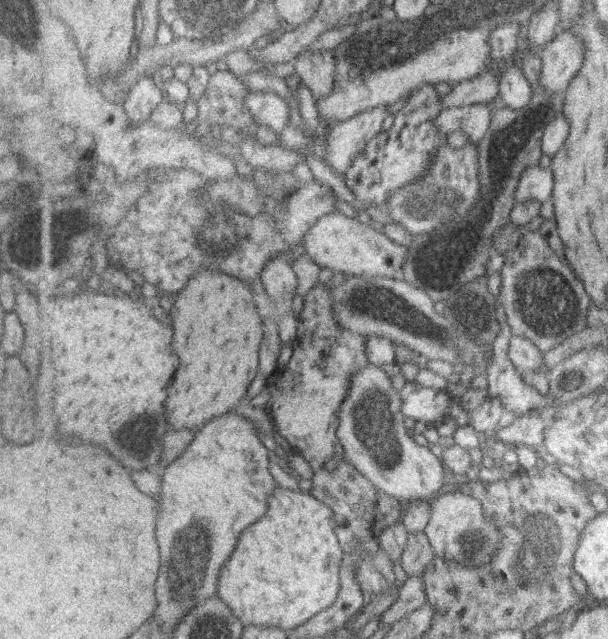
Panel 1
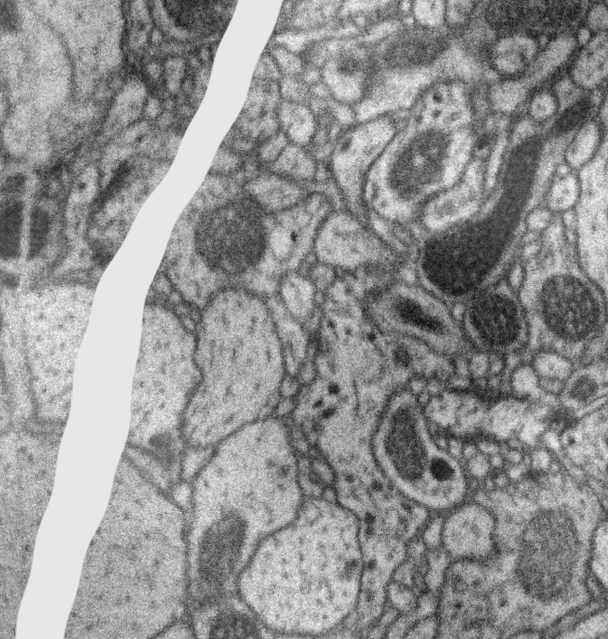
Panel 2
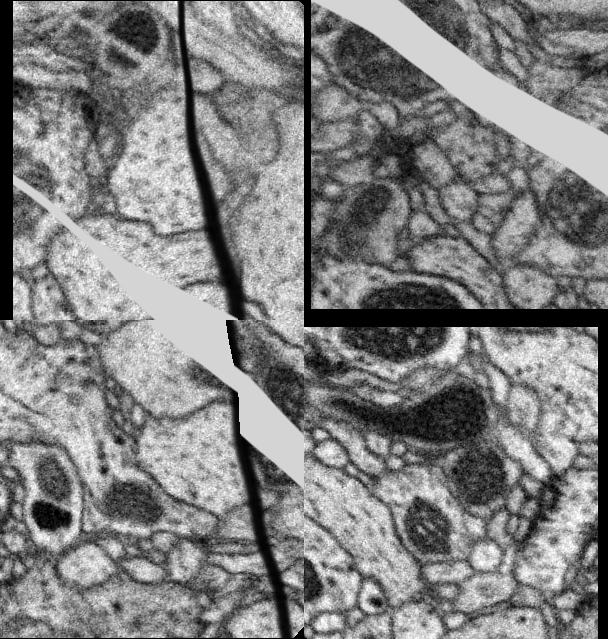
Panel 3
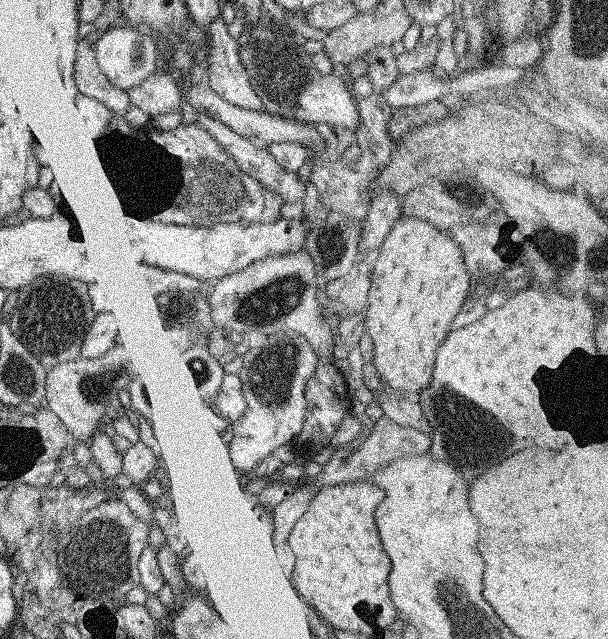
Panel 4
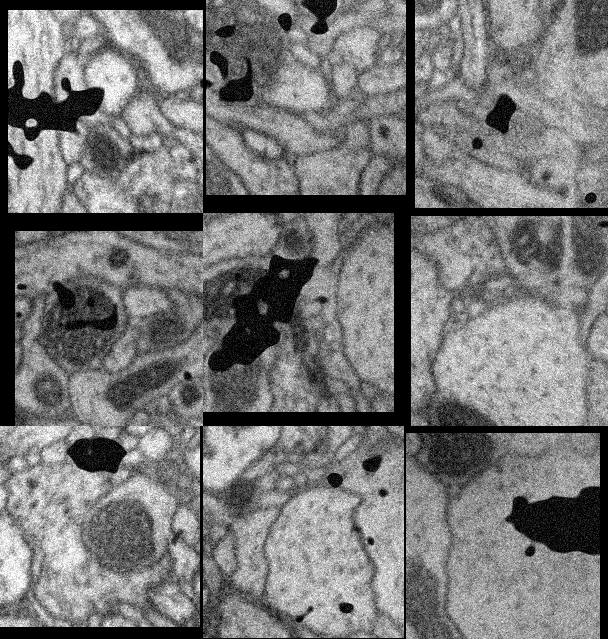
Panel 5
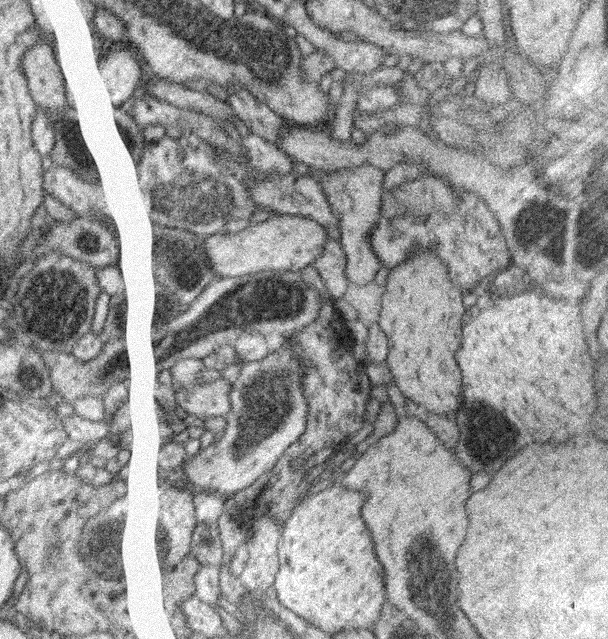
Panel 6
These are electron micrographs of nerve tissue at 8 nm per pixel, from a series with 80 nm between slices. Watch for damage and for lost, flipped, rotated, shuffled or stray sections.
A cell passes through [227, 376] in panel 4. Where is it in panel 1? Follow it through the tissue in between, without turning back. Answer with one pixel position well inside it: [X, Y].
[427, 406]

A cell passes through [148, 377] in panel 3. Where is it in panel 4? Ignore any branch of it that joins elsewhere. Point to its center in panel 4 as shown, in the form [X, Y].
[425, 525]

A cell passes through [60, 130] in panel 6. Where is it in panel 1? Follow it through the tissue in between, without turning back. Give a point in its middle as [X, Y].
[441, 262]

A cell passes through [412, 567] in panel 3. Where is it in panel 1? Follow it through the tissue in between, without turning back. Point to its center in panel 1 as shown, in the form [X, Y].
[605, 101]

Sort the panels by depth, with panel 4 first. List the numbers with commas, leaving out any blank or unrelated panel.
4, 5, 6, 1, 2, 3

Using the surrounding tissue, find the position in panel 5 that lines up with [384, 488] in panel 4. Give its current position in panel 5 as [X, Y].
[369, 493]

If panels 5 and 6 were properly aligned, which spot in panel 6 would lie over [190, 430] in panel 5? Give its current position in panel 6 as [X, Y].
[213, 439]

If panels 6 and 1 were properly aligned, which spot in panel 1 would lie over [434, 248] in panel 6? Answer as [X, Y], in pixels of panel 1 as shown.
[196, 252]

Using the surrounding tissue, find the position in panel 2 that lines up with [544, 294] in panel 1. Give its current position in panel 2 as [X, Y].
[564, 301]

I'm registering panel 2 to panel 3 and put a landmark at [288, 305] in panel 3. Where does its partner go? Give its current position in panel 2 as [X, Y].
[161, 553]

